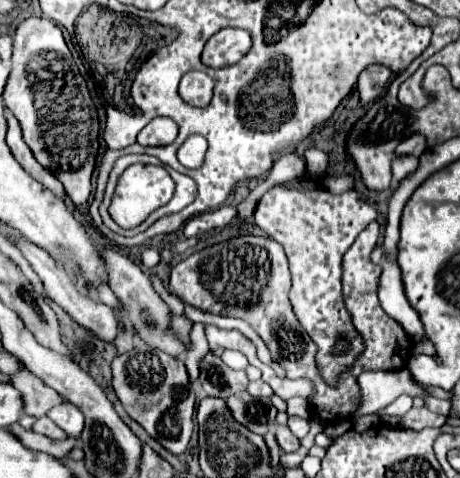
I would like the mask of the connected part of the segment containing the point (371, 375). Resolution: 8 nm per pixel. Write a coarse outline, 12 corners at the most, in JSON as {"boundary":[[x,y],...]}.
{"boundary":[[408,370],[362,372],[360,406],[374,414],[400,394],[422,396]]}

